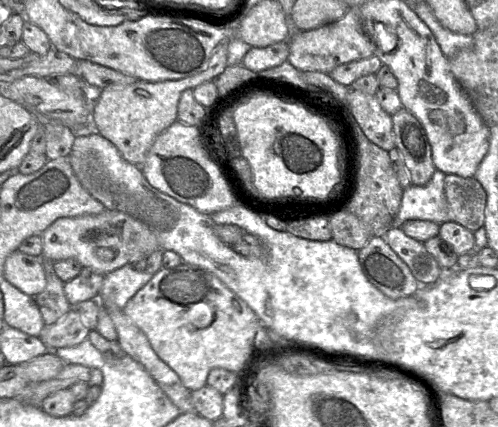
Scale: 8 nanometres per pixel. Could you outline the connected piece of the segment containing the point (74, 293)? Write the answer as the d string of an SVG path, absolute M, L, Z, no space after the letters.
M83 268L78 276L64 284L65 296L73 307L88 300L98 300L104 275L90 268Z

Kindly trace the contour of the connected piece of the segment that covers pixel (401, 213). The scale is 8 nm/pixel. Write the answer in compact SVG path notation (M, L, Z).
M435 169L431 180L423 186L410 185L403 189L401 204L393 227L401 227L407 220L425 220L442 224L451 221L444 194L445 173Z

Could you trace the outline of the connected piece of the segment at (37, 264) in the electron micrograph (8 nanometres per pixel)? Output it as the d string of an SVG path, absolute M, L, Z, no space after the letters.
M12 252L4 264L5 279L24 294L35 297L46 287L46 274L42 258Z

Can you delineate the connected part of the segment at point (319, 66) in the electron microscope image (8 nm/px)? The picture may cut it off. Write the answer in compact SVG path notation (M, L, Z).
M349 7L344 17L328 25L307 31L293 30L287 42L289 45L287 61L299 71L329 74L341 64L375 55L375 46L362 29L358 7Z

